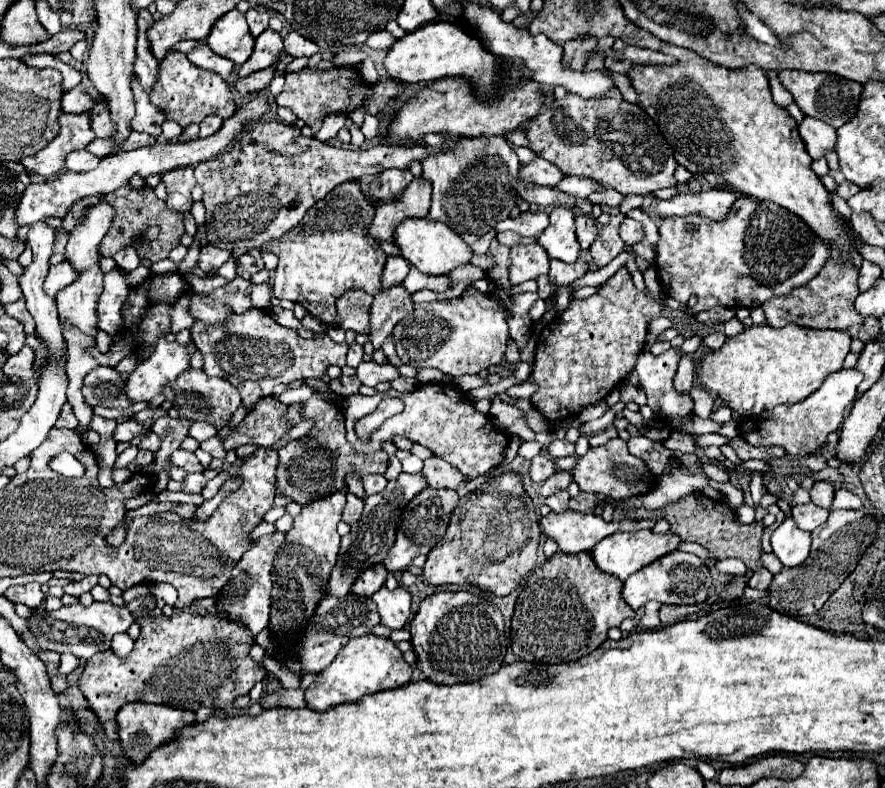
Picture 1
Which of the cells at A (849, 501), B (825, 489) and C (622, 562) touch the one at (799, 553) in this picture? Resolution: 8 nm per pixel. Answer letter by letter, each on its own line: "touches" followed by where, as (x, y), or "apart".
A: apart
B: apart
C: apart

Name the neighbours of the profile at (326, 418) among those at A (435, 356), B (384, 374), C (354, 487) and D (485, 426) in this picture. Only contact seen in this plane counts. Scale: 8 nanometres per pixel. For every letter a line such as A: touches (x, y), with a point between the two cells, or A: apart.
A: apart
B: apart
C: touches (345, 478)
D: touches (345, 429)

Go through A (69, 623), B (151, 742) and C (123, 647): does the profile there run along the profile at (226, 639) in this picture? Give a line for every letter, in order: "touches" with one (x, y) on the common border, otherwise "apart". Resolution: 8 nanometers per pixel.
A: touches (96, 652)
B: touches (148, 702)
C: touches (125, 655)

